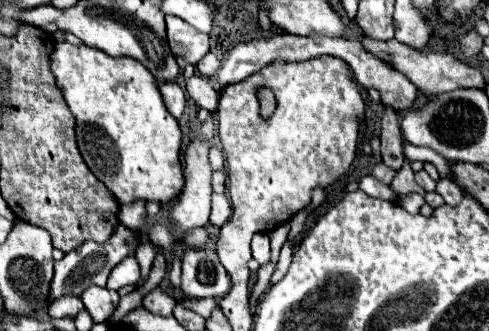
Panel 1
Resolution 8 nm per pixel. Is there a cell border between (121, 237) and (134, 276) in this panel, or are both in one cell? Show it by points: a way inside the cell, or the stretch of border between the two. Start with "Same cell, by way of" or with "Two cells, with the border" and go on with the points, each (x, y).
Two cells, with the border (106, 287), (112, 270), (132, 252), (135, 252)

